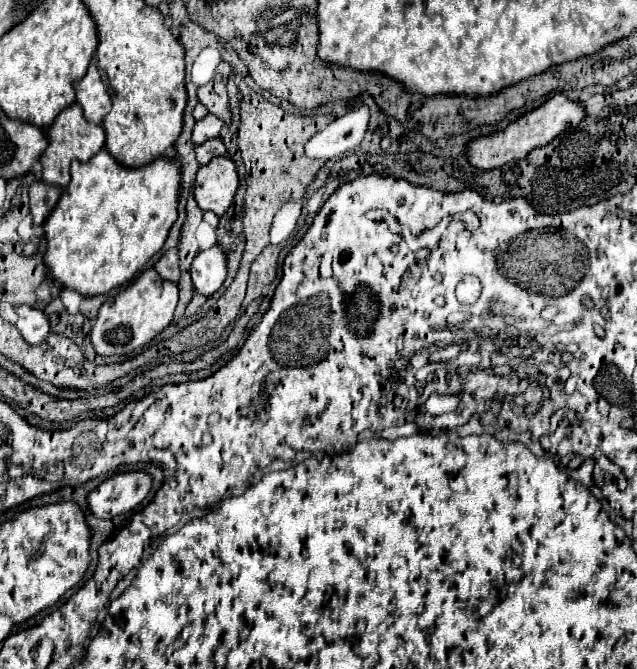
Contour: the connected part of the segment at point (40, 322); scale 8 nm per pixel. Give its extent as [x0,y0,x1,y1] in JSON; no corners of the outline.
[16,306,50,344]

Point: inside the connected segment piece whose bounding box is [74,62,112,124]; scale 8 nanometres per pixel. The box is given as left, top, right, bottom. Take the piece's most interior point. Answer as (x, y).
(91, 94)

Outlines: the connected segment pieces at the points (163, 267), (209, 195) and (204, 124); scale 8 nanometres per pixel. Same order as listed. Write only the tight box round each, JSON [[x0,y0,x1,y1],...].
[[154,248,180,282],[194,156,238,216],[192,114,224,144]]

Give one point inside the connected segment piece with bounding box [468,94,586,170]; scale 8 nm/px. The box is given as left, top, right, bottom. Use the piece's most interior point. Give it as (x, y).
(537, 128)

